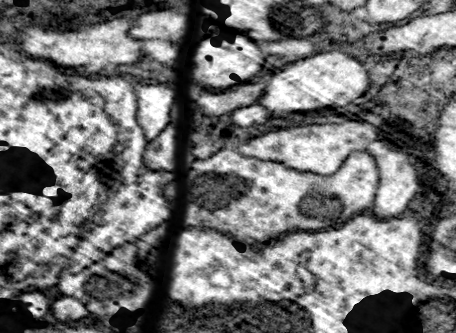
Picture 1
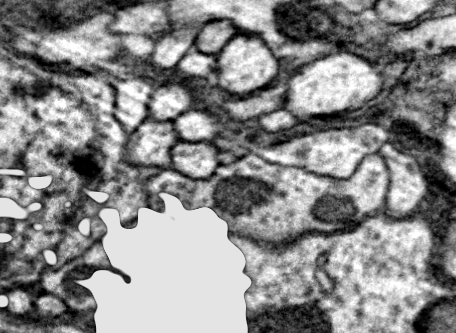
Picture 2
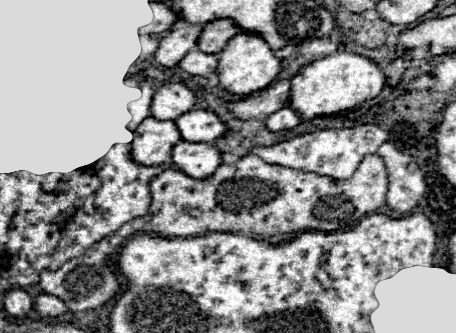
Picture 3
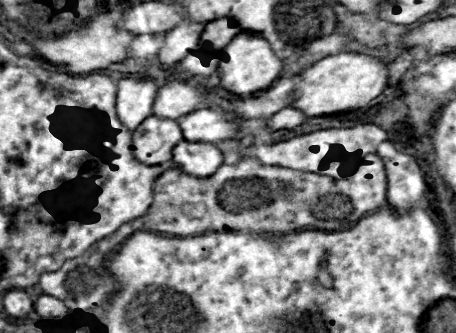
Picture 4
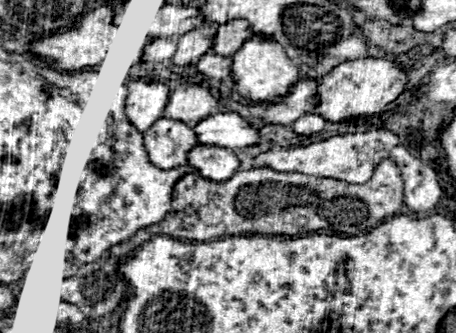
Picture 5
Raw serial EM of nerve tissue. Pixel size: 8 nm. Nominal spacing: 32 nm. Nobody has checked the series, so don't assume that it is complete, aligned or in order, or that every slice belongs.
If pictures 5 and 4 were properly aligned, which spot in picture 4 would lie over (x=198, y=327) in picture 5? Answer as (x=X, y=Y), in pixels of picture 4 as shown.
(x=182, y=321)

